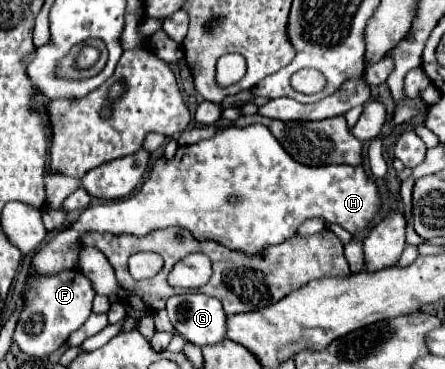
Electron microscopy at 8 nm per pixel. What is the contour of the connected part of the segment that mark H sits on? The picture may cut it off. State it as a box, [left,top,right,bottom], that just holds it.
[31,125,381,273]

